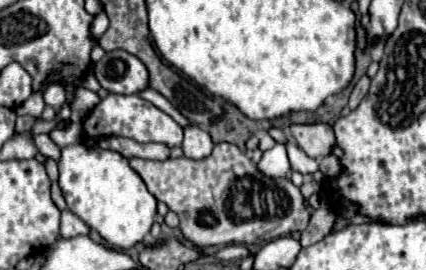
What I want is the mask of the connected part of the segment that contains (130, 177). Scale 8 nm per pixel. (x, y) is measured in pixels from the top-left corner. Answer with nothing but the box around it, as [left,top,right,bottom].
[59,146,157,248]

